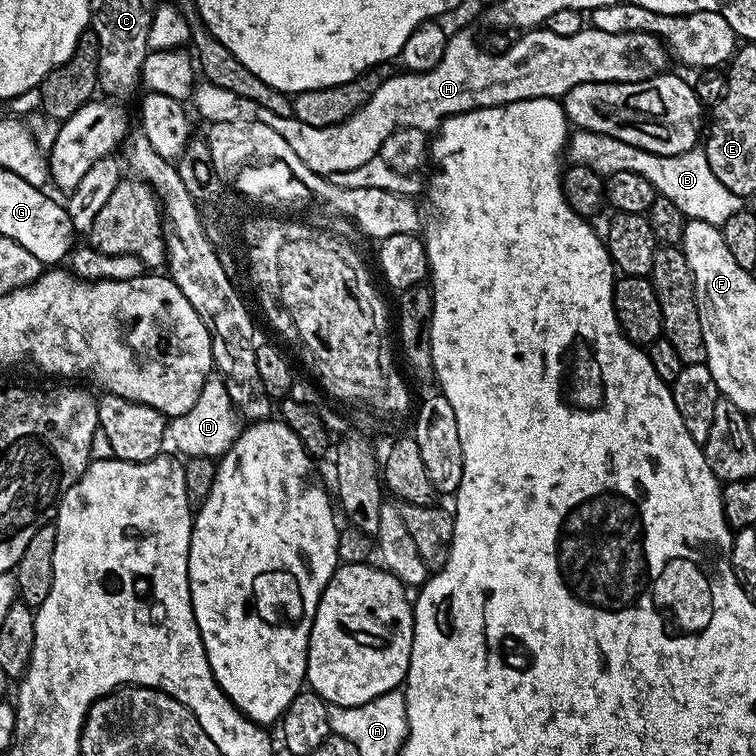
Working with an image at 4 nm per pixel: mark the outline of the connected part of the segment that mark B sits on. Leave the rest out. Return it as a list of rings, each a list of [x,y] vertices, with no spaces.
[[[581,131],[579,135],[577,140],[576,137],[569,139],[566,145],[568,164],[590,166],[594,174],[605,178],[610,174],[619,174],[621,170],[634,170],[634,174],[642,174],[646,182],[655,186],[659,195],[670,198],[670,202],[674,202],[674,206],[678,206],[678,210],[682,210],[688,220],[701,220],[721,226],[732,214],[738,214],[742,209],[742,197],[734,194],[734,190],[726,190],[726,186],[714,178],[714,170],[710,170],[710,162],[699,147],[677,156],[663,156],[638,146],[630,146],[626,142],[618,142],[606,134]]]

